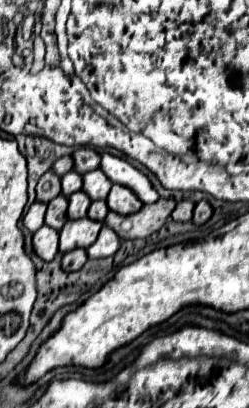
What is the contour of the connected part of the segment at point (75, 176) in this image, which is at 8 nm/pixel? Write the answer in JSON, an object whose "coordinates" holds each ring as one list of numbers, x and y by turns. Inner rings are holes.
{"coordinates":[[71,169,65,177,61,177,61,183,63,183,63,193,71,195,73,191,81,189,81,175,75,169]]}

